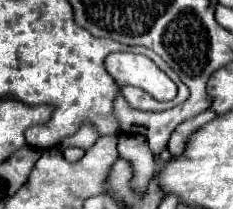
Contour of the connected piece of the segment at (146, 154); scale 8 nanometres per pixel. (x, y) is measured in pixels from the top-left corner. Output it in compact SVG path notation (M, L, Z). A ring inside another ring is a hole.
M118 134L118 152L120 158L126 158L134 164L134 190L144 192L146 184L156 170L156 160L148 148L148 142L144 136L126 136Z

